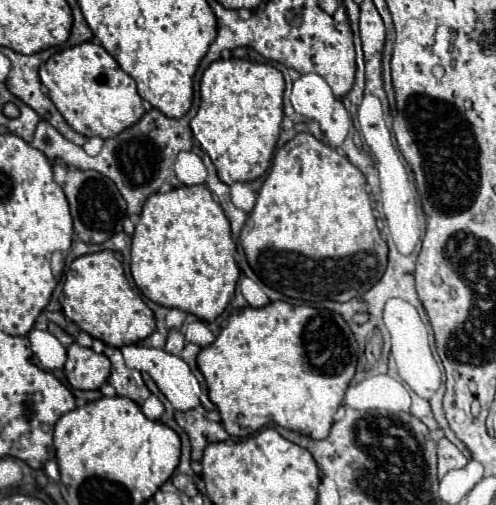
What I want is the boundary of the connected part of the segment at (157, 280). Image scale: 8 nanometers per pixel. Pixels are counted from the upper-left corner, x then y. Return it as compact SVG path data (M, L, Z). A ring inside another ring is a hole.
M180 186L166 194L156 192L150 196L142 208L140 222L136 224L136 232L132 236L132 278L138 290L152 302L178 308L198 316L204 322L214 322L234 298L232 288L236 290L238 282L238 266L234 260L236 244L232 240L230 222L224 216L224 210L214 200L212 192L204 186Z

